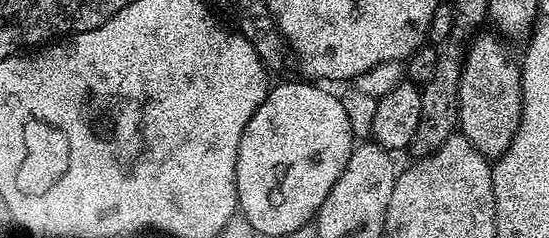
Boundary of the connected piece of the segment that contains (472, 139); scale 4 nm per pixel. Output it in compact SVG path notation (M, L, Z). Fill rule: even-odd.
M494 32L482 33L466 46L463 54L457 129L461 136L469 139L469 143L482 157L498 159L506 151L516 127L519 126L519 113L523 109L521 65L516 58L515 61L511 58L510 51L503 46L505 41L502 36Z

